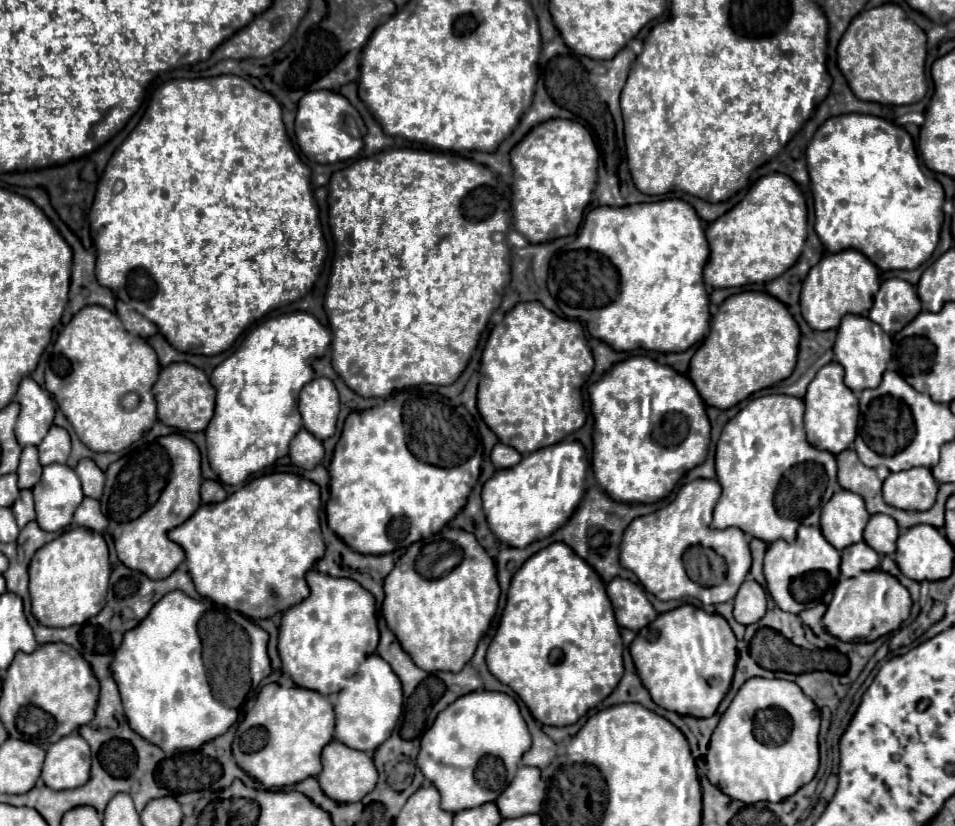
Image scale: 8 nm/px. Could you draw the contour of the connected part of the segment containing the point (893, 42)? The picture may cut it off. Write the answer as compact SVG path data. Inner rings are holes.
M883 4L853 18L837 46L837 66L857 98L891 106L913 104L927 92L925 44L925 32L907 18L901 6Z

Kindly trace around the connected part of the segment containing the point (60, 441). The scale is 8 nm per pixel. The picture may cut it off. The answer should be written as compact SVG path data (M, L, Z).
M53 426L47 436L43 438L43 442L39 444L39 462L43 466L59 462L65 464L71 452L71 438L69 432L61 426Z

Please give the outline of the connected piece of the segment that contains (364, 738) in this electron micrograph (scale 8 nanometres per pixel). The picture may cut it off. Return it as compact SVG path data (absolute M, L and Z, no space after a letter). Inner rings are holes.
M377 648L373 654L365 656L363 664L357 666L355 674L345 680L345 686L339 692L335 704L335 740L361 752L373 752L381 742L391 736L391 730L399 720L403 706L401 682L393 674L391 666L381 656L377 656L376 650Z

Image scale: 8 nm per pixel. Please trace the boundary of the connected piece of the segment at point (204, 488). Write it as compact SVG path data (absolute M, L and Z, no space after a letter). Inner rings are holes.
M205 480L201 484L201 500L203 500L203 504L223 502L225 498L227 498L227 492L221 486L221 482L217 482L217 480Z

